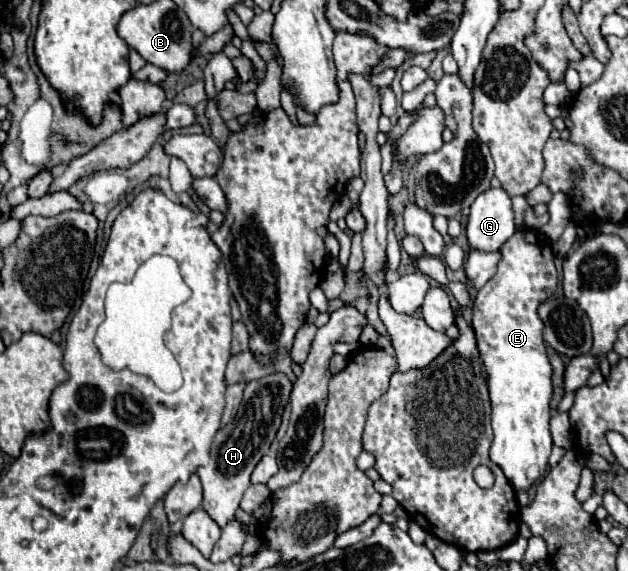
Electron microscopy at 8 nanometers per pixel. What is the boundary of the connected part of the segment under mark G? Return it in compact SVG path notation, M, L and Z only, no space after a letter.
M503 188L481 192L467 220L469 244L477 250L499 250L515 234L511 198Z

